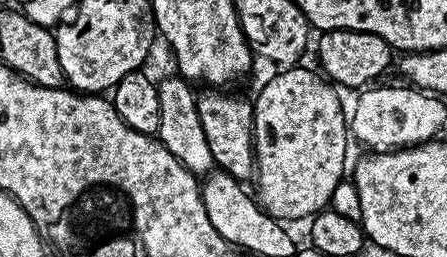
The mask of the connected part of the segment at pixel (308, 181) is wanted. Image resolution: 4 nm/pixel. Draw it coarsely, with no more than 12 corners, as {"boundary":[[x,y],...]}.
{"boundary":[[294,65],[253,99],[257,202],[314,217],[344,182],[340,90]]}

